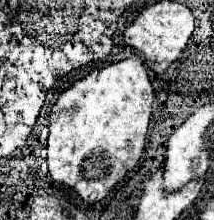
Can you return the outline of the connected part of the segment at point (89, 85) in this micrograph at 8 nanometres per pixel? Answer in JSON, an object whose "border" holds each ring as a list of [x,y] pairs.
{"border":[[[130,55],[118,63],[106,65],[104,69],[94,69],[84,79],[76,81],[70,89],[66,89],[58,101],[54,103],[48,121],[48,171],[54,181],[60,181],[72,187],[86,203],[98,203],[106,197],[106,193],[118,183],[116,171],[120,171],[120,155],[130,155],[130,171],[136,167],[142,151],[144,139],[152,115],[152,99],[154,89],[148,79],[148,71],[138,55]]]}

